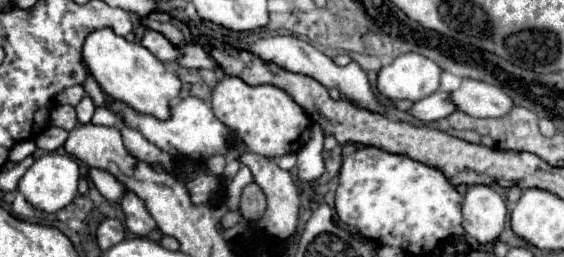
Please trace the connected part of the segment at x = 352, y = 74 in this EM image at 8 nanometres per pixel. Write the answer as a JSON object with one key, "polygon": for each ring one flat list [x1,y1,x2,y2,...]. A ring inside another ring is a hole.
{"polygon":[[271,36,271,38,259,40,257,44,235,44,235,46,237,48,247,48,253,54,257,54,259,58,263,58,267,62,275,62,275,64,279,64,281,68,285,68,289,72,311,76,317,82,321,82,325,88,337,88,341,94,345,94,347,100,351,100,351,102,365,102,367,110,371,110,371,112,379,112,379,114,385,112,385,106,379,104,379,100,375,98,375,94,371,92,367,74,355,62,349,62,347,66,339,68,339,66,333,64,331,58,327,58,325,54,321,54,319,50,315,50,309,42,303,42,303,40,295,38,295,36]]}

